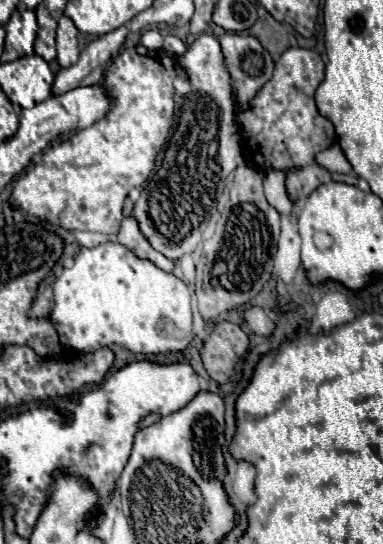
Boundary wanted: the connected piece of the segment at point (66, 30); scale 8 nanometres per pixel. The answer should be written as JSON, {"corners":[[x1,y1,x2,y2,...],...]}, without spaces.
{"corners":[[62,17,58,21,58,31,56,31,56,51,58,51,56,59,60,67,74,65,84,47,86,47,86,37,76,29,70,17]]}

